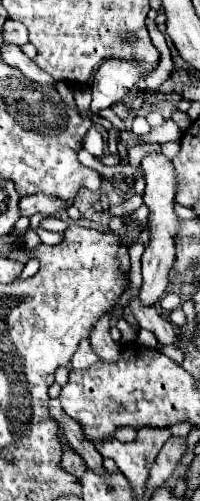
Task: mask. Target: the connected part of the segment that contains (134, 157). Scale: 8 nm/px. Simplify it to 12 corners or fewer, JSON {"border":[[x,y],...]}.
{"border":[[138,142],[128,146],[130,164],[138,166],[146,154],[158,150],[158,144]]}

